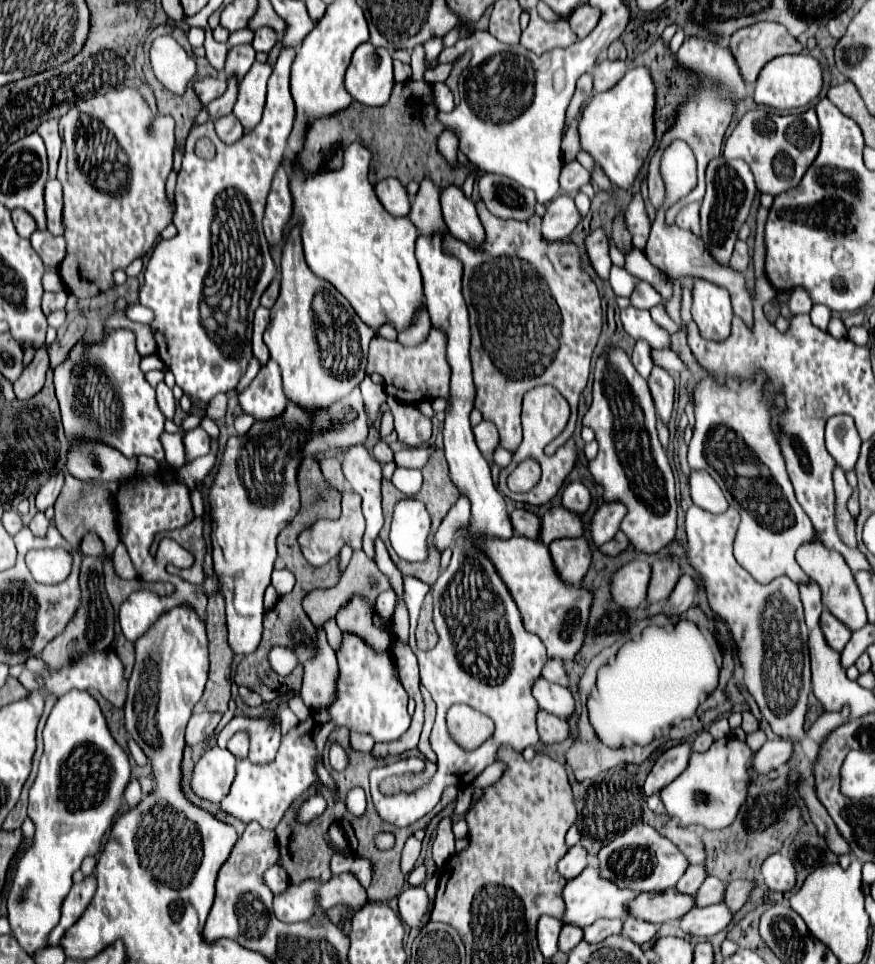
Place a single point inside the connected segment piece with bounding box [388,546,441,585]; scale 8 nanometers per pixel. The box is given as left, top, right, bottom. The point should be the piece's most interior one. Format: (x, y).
(428, 570)

